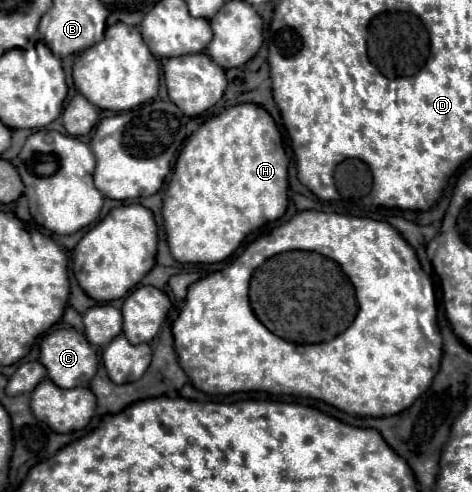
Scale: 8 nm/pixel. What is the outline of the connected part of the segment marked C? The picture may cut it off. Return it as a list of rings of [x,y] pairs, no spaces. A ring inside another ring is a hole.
[[[55,329],[41,341],[41,357],[39,361],[45,365],[49,377],[61,389],[87,387],[97,371],[97,353],[91,349],[89,341],[83,333],[75,329]]]

